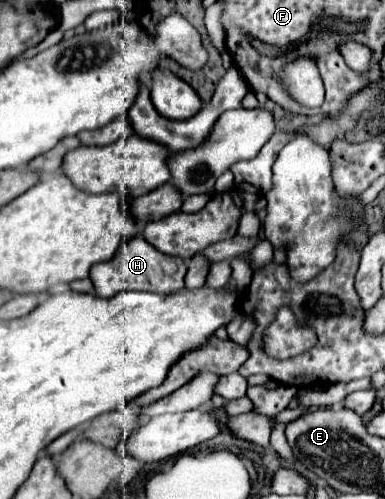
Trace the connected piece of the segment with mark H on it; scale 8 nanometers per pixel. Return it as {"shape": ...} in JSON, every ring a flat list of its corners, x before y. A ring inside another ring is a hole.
{"shape":[[134,235,128,239,120,251,104,263,96,263,90,269,90,279,94,283,98,297,112,297,120,291,134,289,134,291,152,291,152,293,176,293,184,287,184,275,186,265,180,257,164,257,164,253,156,253,148,241,142,239,142,235]]}

